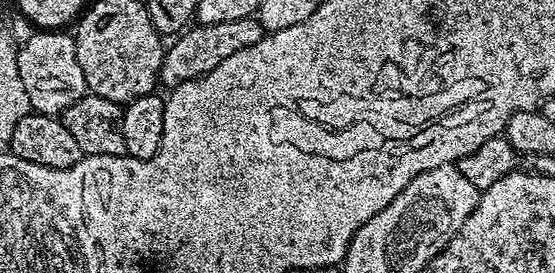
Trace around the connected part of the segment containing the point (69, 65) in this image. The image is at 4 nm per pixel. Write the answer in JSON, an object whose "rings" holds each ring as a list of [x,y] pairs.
{"rings":[[[35,31],[24,45],[22,42],[18,46],[17,52],[17,71],[21,71],[21,83],[25,83],[25,95],[29,95],[34,112],[62,115],[77,99],[87,96],[89,90],[85,75],[81,75],[81,63],[77,63],[77,47],[70,32]]]}

